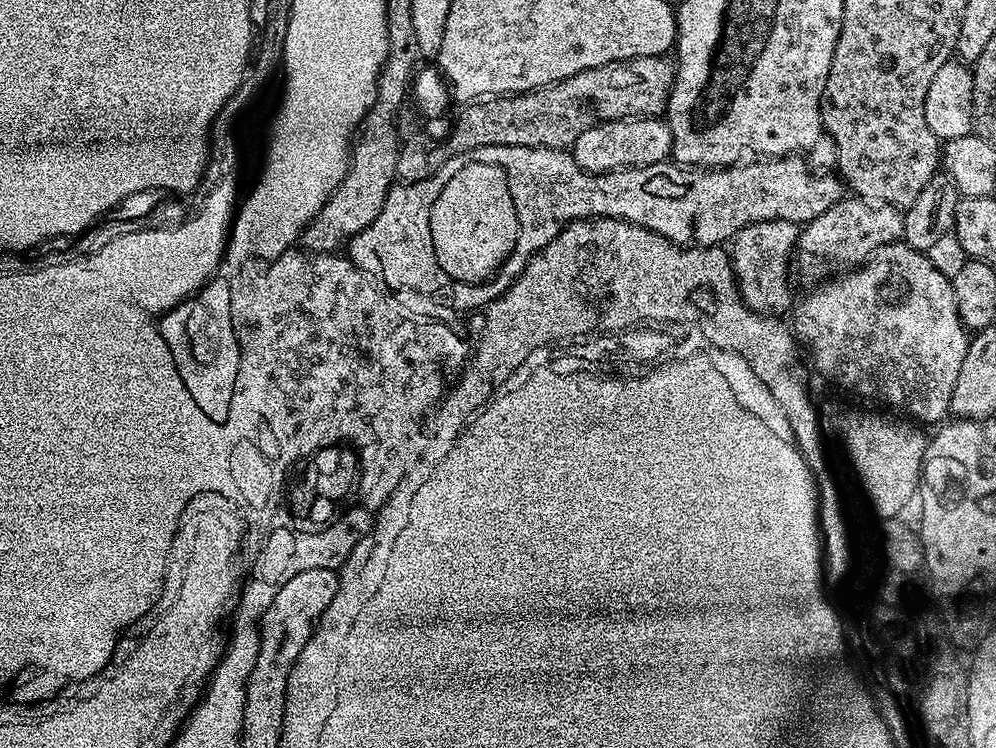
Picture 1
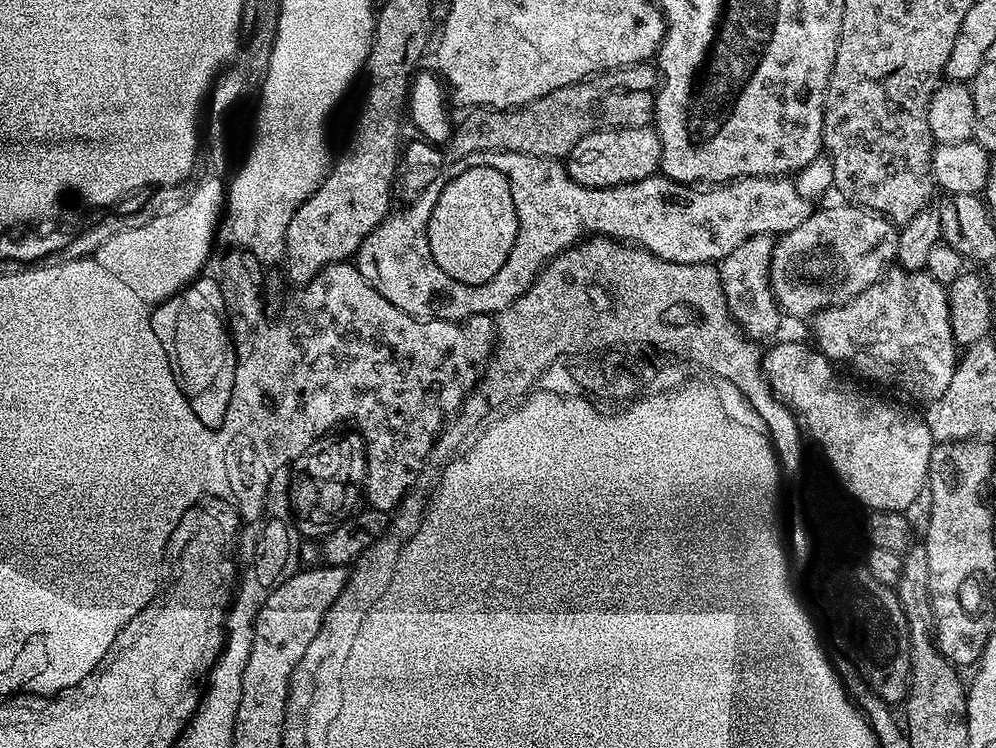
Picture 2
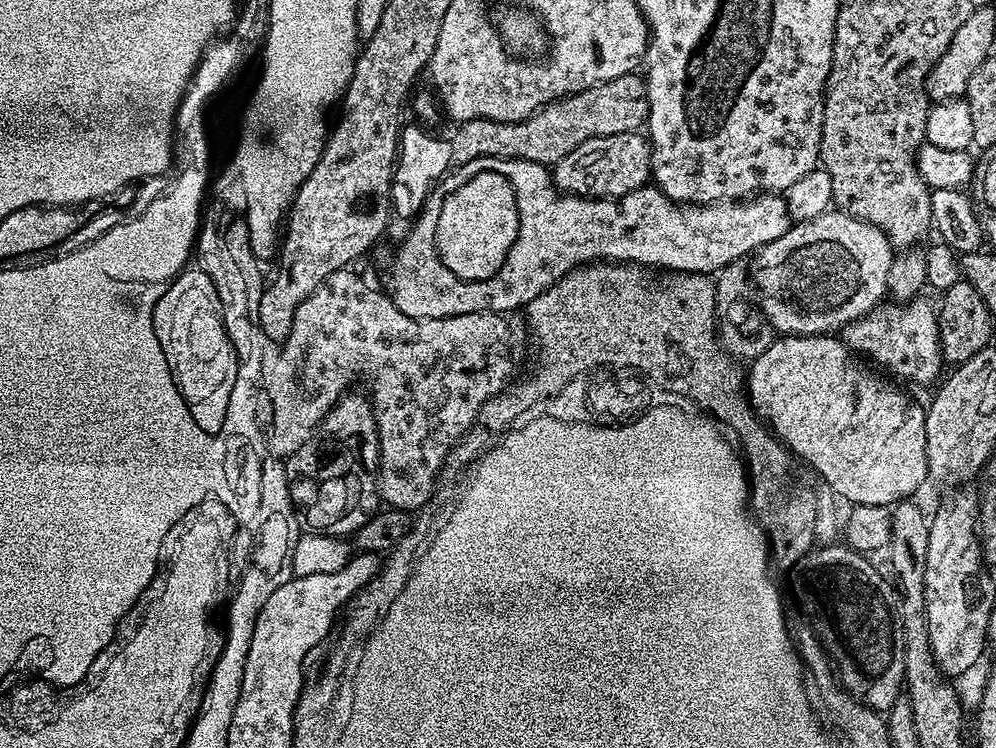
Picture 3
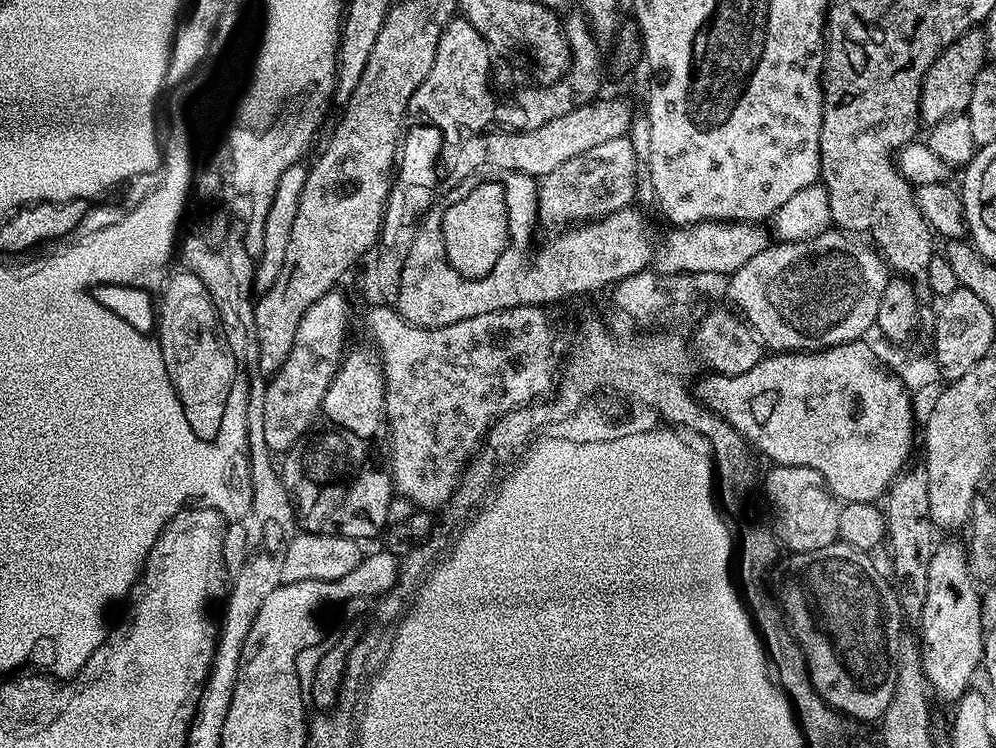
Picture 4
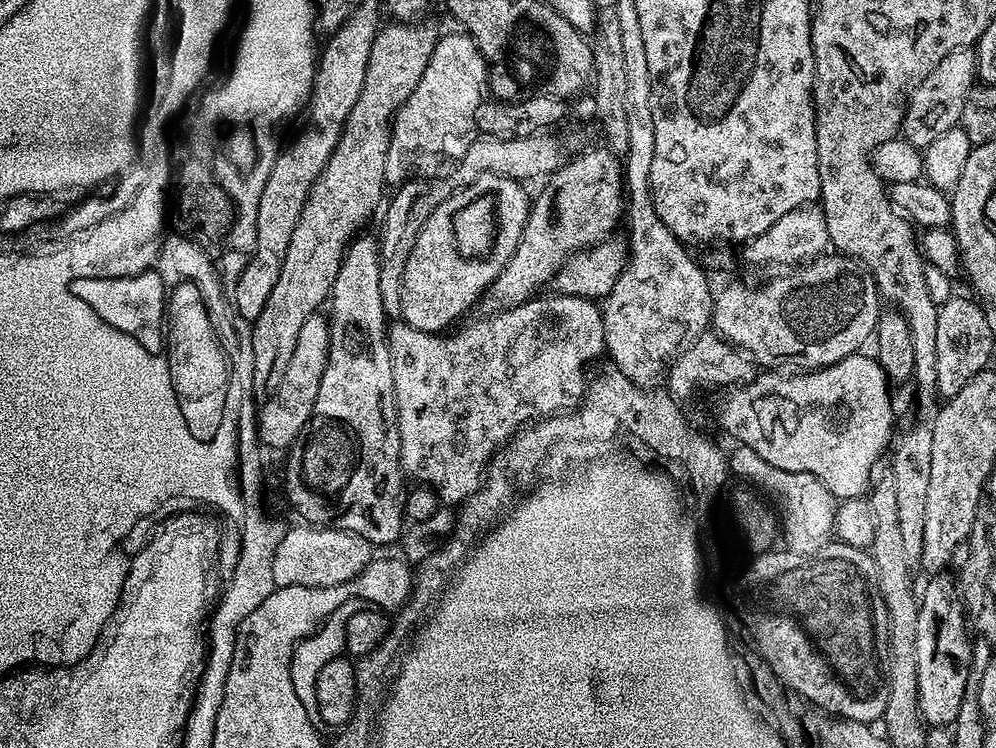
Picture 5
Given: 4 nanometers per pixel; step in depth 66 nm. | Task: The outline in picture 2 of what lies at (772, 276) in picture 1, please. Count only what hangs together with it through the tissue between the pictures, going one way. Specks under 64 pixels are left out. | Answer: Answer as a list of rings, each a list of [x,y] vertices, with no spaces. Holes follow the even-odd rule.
[[[771,235],[751,236],[738,250],[733,250],[725,260],[719,261],[720,281],[726,294],[728,311],[732,319],[744,330],[744,335],[750,340],[764,342],[767,336],[772,336],[780,328],[782,313],[772,293],[770,266],[777,241]]]

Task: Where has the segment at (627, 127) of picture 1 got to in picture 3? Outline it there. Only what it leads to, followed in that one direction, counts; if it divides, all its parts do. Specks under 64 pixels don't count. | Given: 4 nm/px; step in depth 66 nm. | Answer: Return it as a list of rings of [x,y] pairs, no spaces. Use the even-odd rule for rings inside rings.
[[[639,131],[627,132],[626,134],[606,134],[602,138],[590,138],[582,142],[566,158],[562,158],[551,169],[553,185],[561,193],[569,196],[582,196],[589,200],[615,200],[630,194],[634,190],[645,187],[649,183],[652,174],[652,146],[647,135]]]

